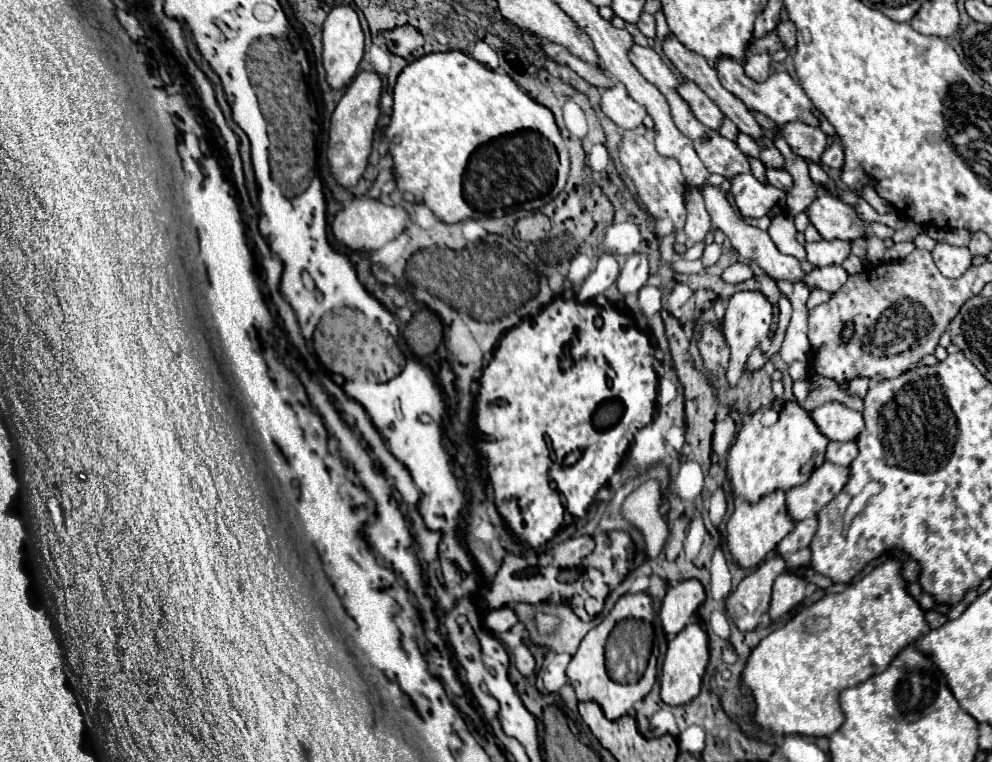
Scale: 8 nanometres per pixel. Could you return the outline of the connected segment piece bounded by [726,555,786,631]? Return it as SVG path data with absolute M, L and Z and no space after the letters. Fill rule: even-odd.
M770 555L730 593L726 599L726 615L740 631L752 631L760 623L760 617L770 605L772 583L784 571L784 559L780 555Z

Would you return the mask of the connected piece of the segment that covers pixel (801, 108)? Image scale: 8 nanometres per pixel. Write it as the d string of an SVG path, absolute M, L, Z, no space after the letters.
M720 57L720 61L716 61L716 71L718 71L718 79L720 79L722 87L726 91L730 91L732 95L736 95L740 101L744 101L744 105L750 111L752 109L760 111L778 125L786 125L790 121L804 121L804 123L814 125L814 127L818 125L816 117L810 113L810 109L814 109L812 101L806 97L804 89L788 73L772 73L764 83L756 83L756 81L748 79L744 75L742 65L730 57Z

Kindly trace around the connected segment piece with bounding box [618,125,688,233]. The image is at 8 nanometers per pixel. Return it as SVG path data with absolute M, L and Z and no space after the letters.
M638 125L636 129L624 131L618 147L620 147L620 151L618 151L620 163L624 165L628 177L632 179L632 183L638 191L638 197L644 203L646 211L654 219L672 219L674 231L682 233L682 227L684 227L684 221L686 221L684 193L686 193L688 185L684 181L684 175L682 175L682 169L680 169L678 161L672 159L672 157L660 157L656 153L654 131L644 127L644 125Z

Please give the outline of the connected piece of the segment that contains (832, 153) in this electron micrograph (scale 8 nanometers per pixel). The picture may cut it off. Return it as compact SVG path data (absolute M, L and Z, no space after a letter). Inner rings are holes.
M840 143L826 145L826 149L824 149L822 157L820 157L820 163L828 165L828 167L834 167L834 169L840 169L842 163L844 163L844 153L842 153Z

